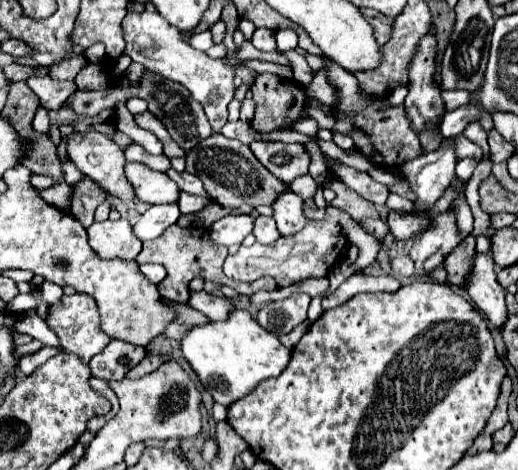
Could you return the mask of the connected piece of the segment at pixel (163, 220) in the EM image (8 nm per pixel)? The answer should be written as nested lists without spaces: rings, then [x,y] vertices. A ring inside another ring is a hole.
[[[161,204],[161,206],[151,206],[141,218],[133,224],[133,232],[139,240],[153,240],[165,232],[171,224],[177,222],[181,216],[177,204]]]

